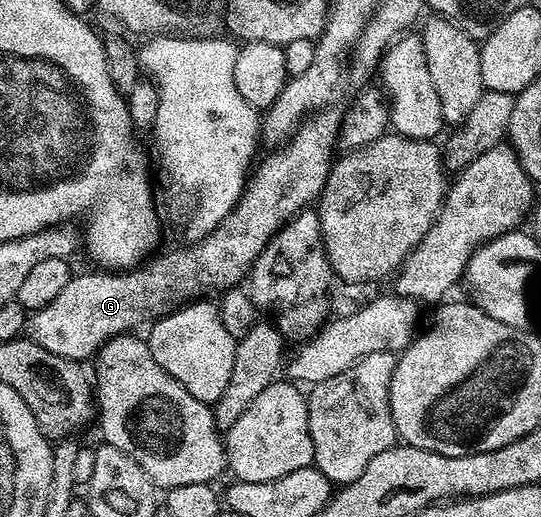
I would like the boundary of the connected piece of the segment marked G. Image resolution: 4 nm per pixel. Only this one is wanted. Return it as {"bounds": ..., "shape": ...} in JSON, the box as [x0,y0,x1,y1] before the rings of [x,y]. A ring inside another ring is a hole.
{"bounds":[24,110,343,361],"shape":[[[333,110],[314,111],[312,115],[302,119],[301,126],[284,143],[270,150],[273,152],[262,163],[260,160],[256,164],[241,194],[241,200],[233,206],[230,215],[223,217],[223,221],[215,230],[207,233],[207,237],[197,243],[181,245],[178,251],[169,251],[158,259],[150,258],[147,267],[143,265],[124,273],[106,273],[101,269],[93,269],[97,271],[89,271],[86,275],[74,274],[54,300],[43,309],[28,312],[24,334],[31,341],[35,341],[35,345],[43,345],[47,353],[55,353],[55,357],[67,357],[74,361],[92,360],[114,335],[132,332],[137,329],[133,327],[139,326],[144,319],[156,321],[174,308],[184,307],[186,303],[201,301],[238,286],[248,276],[254,261],[259,257],[259,253],[263,253],[274,233],[288,219],[294,219],[299,212],[320,200],[329,170],[335,162],[333,147],[338,146],[337,134],[343,116],[340,110]]]}

